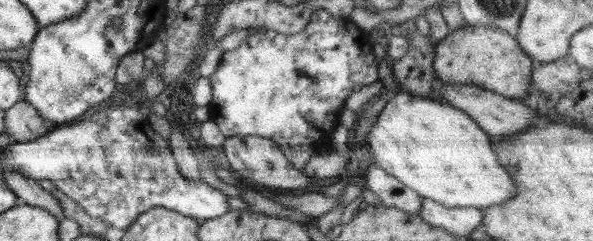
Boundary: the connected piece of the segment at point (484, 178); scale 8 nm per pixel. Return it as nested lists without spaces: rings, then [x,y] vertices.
[[[400,89],[386,103],[373,126],[364,141],[374,157],[373,166],[384,169],[425,199],[449,208],[475,207],[484,210],[493,205],[505,204],[519,192],[512,181],[512,175],[506,172],[505,166],[500,166],[501,162],[492,152],[488,134],[472,117],[448,103],[414,96]]]

